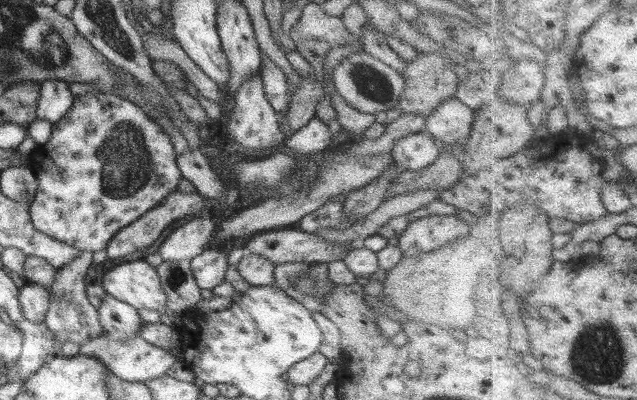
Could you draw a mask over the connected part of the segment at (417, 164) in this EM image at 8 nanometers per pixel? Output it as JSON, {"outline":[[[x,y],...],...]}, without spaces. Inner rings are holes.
{"outline":[[[424,131],[399,138],[390,152],[401,169],[417,171],[433,163],[441,151],[434,137]]]}

